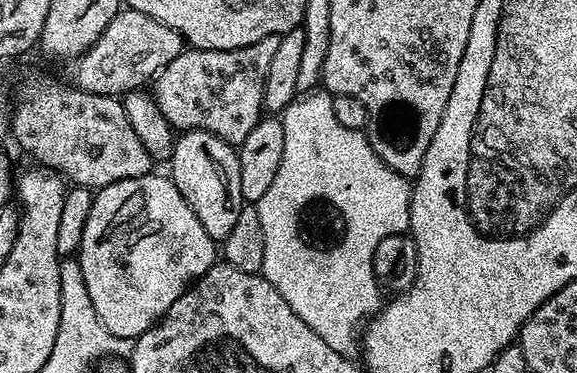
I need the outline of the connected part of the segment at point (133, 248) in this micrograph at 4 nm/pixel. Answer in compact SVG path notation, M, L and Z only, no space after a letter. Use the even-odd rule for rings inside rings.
M151 172L138 179L122 179L95 190L90 219L86 219L86 231L82 231L78 250L82 279L86 279L98 319L106 331L119 337L135 339L153 328L166 310L218 261L217 242L206 235L206 227L198 223L198 215L190 211L190 203L182 199L178 187L167 176L156 176Z

